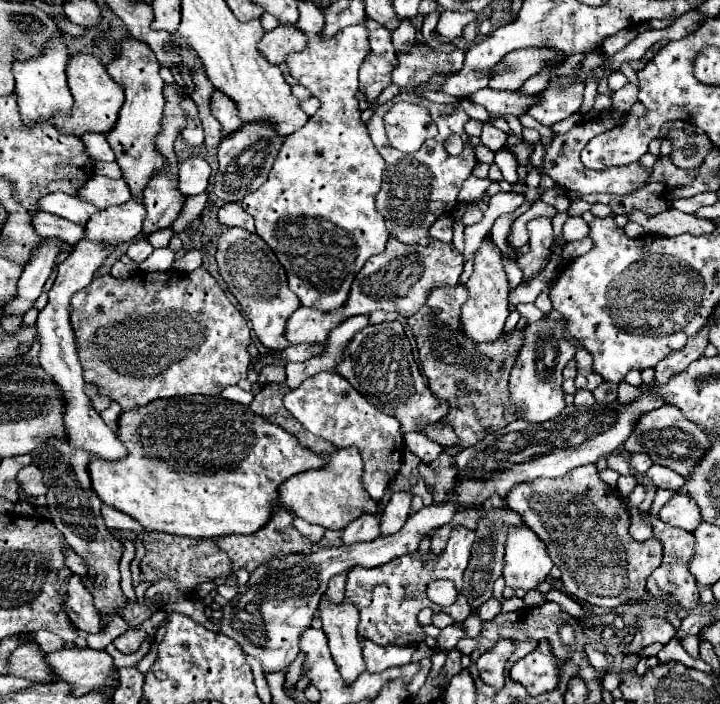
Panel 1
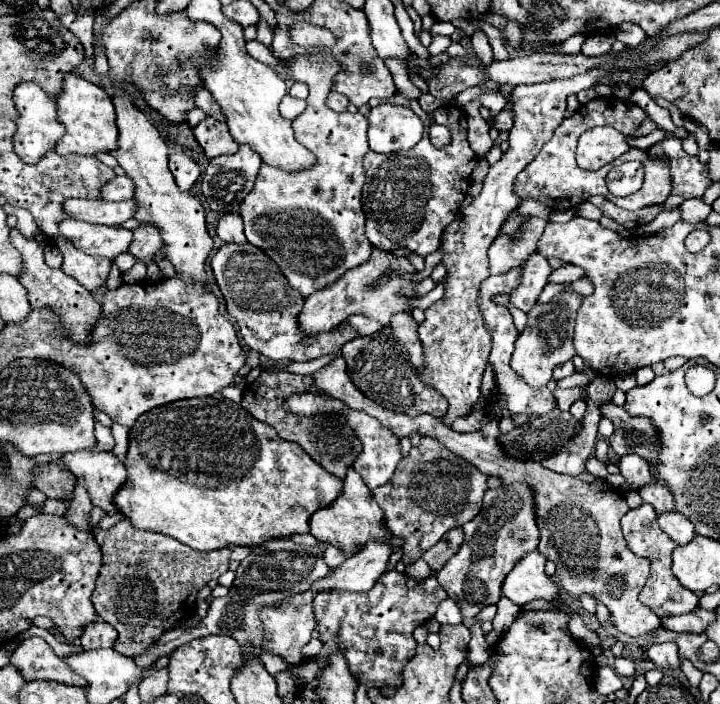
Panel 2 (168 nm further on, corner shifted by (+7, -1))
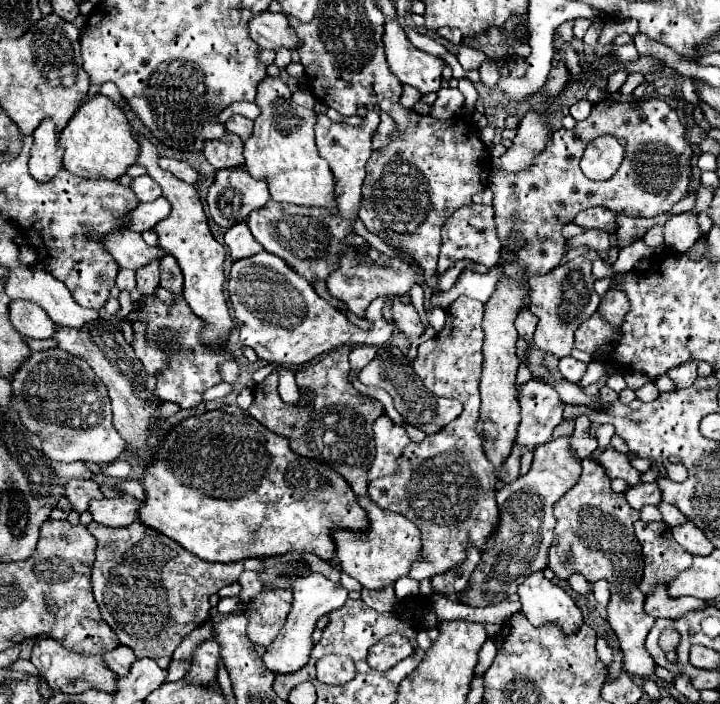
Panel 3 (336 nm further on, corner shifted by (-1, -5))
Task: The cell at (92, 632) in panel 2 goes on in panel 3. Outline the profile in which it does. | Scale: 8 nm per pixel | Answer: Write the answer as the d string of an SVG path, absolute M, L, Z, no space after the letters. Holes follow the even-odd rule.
M119 645L119 647L115 647L113 651L105 653L103 659L105 659L107 667L109 667L113 673L125 675L125 673L129 673L129 669L131 669L131 665L133 665L133 661L135 661L135 653L133 653L129 647Z

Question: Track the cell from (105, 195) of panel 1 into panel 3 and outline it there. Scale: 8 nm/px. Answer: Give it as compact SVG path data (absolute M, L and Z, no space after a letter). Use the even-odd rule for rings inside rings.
M141 175L133 179L131 189L139 197L139 201L155 201L157 197L161 197L161 187L149 175Z

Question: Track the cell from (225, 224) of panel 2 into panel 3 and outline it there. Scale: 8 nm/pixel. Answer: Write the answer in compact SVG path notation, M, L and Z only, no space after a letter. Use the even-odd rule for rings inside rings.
M245 221L239 225L233 225L225 233L225 245L229 247L233 261L239 261L239 259L245 259L245 257L251 257L251 255L257 255L259 251L263 251L263 247L255 241L255 237L251 235Z

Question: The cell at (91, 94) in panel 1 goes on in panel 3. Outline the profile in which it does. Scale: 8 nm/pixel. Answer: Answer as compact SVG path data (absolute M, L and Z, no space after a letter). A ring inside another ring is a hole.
M95 95L85 99L79 111L73 115L69 125L59 135L59 145L65 149L63 153L63 167L83 179L109 179L117 181L127 169L137 163L139 145L133 137L131 125L125 113L105 95Z

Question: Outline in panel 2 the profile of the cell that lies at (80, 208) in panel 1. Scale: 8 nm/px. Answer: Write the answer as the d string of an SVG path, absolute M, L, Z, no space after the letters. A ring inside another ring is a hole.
M67 199L63 203L65 215L77 221L87 223L105 223L105 225L121 225L135 213L135 201L121 201L121 203L109 203L101 199Z

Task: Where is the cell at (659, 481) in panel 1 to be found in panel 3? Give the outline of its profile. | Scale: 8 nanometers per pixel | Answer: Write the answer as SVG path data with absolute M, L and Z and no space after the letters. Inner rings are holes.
M661 503L661 505L659 505L659 511L661 511L661 515L663 515L663 521L665 521L667 525L671 525L671 527L687 523L685 515L683 515L683 513L681 513L681 511L679 511L675 505L669 505L669 503Z

